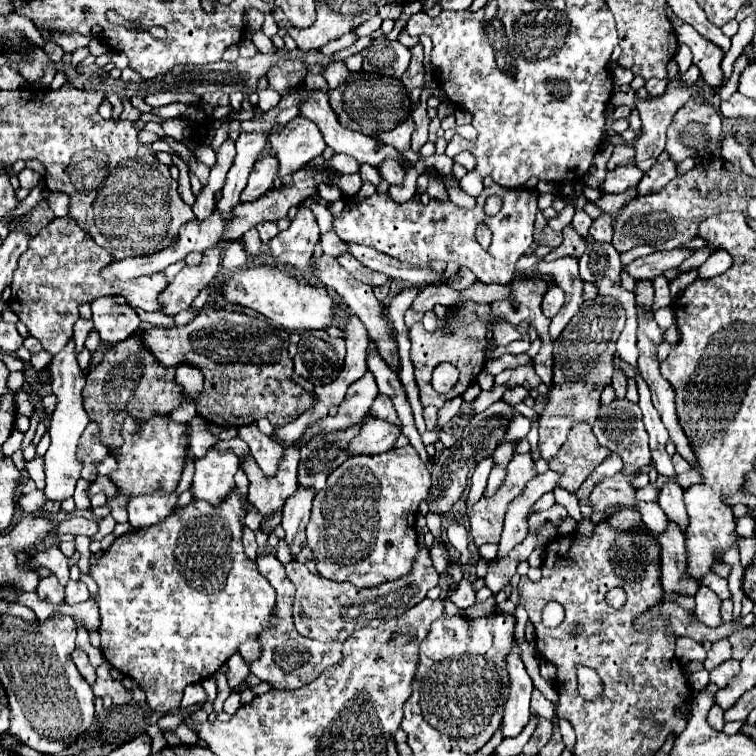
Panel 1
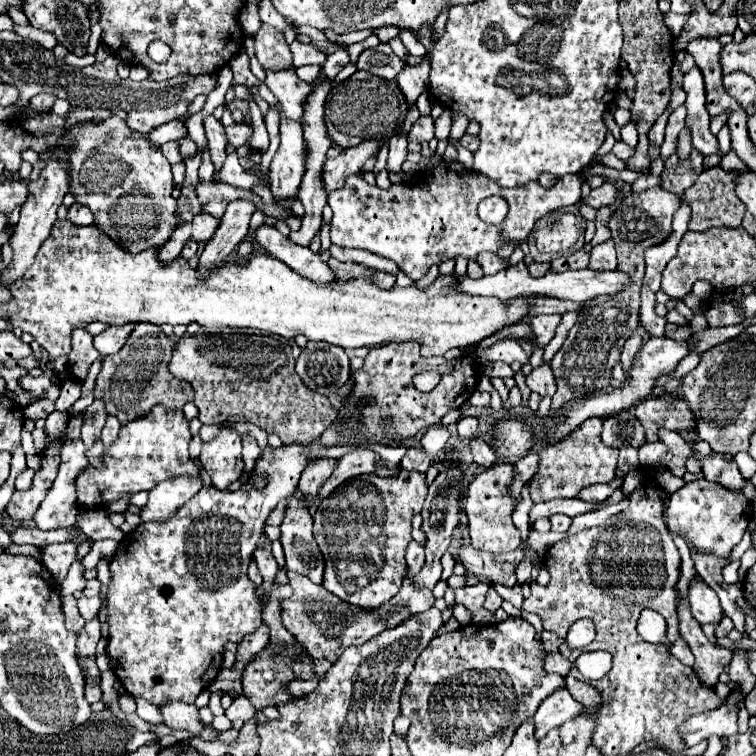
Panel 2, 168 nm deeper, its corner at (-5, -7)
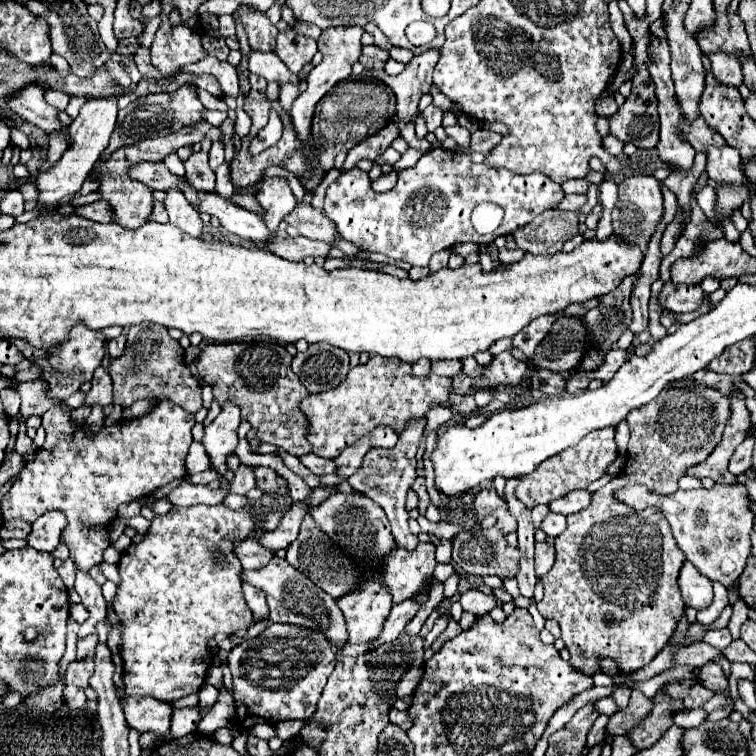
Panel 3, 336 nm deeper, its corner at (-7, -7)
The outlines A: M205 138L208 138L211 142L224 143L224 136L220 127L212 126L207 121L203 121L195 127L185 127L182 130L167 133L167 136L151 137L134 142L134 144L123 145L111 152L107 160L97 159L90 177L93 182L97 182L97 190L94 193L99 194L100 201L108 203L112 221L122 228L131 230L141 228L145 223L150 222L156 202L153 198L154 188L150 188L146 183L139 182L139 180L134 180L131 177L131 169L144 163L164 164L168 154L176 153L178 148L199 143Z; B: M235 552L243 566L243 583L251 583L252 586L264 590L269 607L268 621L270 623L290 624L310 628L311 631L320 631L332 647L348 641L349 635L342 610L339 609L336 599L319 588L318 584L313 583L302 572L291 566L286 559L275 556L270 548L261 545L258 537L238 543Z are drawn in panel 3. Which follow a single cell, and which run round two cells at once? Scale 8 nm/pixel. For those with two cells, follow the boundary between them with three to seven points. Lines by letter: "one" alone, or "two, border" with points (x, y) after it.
A: one
B: two, border (274, 555), (268, 563), (259, 569), (243, 570)

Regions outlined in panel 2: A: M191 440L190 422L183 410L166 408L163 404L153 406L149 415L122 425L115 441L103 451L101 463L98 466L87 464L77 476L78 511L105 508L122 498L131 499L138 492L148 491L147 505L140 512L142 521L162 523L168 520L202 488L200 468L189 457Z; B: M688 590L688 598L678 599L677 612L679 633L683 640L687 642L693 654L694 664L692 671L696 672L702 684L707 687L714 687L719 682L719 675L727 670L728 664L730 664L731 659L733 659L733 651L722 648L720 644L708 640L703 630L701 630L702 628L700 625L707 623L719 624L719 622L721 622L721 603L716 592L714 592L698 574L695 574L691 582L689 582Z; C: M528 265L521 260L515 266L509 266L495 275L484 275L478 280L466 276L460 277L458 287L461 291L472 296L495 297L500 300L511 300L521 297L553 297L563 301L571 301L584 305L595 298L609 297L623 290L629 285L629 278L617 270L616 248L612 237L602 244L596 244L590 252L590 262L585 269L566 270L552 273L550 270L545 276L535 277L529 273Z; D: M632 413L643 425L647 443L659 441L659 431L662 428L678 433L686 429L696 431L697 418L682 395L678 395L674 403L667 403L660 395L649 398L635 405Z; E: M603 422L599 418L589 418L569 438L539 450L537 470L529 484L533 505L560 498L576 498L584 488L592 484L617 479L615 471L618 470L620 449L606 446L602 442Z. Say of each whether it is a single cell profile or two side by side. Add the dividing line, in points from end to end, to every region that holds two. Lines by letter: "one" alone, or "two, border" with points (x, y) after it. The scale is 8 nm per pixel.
A: two, border (198, 475), (182, 474), (168, 477), (161, 480), (148, 491)
B: two, border (687, 598), (690, 614), (700, 624)
C: two, border (587, 267), (597, 270), (615, 269)
D: one
E: one

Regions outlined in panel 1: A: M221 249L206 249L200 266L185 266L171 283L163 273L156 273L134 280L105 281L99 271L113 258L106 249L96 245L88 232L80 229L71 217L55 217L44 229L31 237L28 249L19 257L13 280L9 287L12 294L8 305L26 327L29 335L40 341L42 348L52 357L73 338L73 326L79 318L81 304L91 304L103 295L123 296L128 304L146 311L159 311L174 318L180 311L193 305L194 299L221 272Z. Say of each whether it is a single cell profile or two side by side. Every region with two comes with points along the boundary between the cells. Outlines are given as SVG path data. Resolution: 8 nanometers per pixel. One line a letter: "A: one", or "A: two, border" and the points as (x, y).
A: two, border (169, 283), (158, 294), (160, 309)

